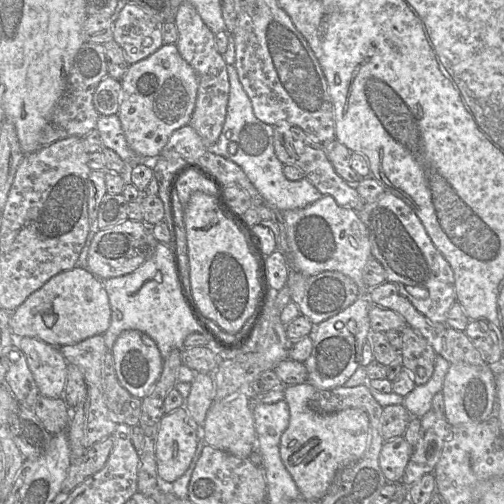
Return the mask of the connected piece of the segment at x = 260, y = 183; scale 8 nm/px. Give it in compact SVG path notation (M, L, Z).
M228 33L227 50L222 55L227 64L229 79L227 113L218 140L207 149L240 166L258 192L281 211L305 208L319 200L322 194L307 178L291 181L285 177L284 164L277 158L274 150L274 127L255 116L251 100L239 80L234 65L236 59L233 33Z

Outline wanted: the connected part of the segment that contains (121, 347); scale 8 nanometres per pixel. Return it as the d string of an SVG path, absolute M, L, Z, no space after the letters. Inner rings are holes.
M126 330L116 339L112 354L120 384L136 398L147 397L164 364L155 341L139 330Z

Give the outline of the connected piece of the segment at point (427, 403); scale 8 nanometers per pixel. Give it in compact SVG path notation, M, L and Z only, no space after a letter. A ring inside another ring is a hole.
M436 355L431 378L423 385L416 385L409 394L404 396L402 405L412 417L421 418L431 409L433 396L442 391L449 366L450 363L445 358Z

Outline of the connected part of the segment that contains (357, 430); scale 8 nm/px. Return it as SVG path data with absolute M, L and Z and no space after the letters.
M308 382L284 388L284 400L288 404L290 418L280 438L280 457L301 497L319 501L337 472L364 455L369 439L369 418L364 410L358 408L330 414L315 411L309 406L309 400L316 390Z

